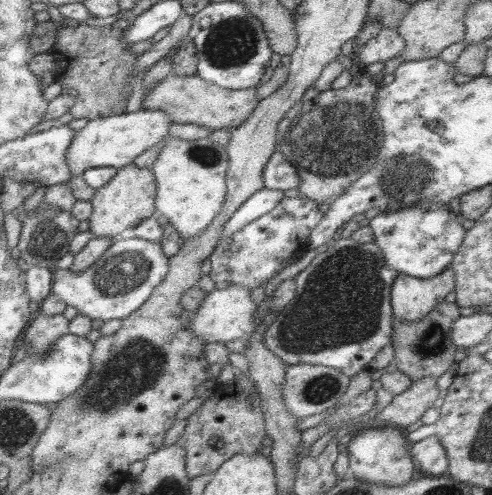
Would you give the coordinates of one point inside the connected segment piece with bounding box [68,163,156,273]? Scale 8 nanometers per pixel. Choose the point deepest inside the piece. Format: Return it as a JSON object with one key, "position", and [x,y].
{"position":[128,198]}

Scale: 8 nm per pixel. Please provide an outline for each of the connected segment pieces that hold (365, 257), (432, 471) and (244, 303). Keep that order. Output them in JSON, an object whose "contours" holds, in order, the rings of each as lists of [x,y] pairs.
{"contours":[[[[340,238],[340,240],[332,241],[326,247],[319,249],[313,261],[309,263],[301,273],[295,277],[295,298],[279,310],[279,314],[275,317],[275,320],[267,326],[265,333],[263,334],[263,342],[265,347],[271,351],[275,356],[278,356],[285,365],[294,364],[312,364],[321,365],[336,368],[340,373],[345,376],[351,377],[357,374],[360,370],[368,370],[367,363],[379,352],[379,349],[387,346],[391,342],[391,321],[392,306],[390,305],[390,290],[395,280],[397,273],[393,271],[393,268],[385,265],[381,250],[374,243],[359,244],[355,242],[353,238]]],[[[427,437],[411,443],[410,455],[425,476],[441,476],[448,470],[448,458],[439,439]]],[[[229,285],[225,288],[213,289],[206,293],[200,307],[190,314],[189,332],[197,340],[205,344],[213,342],[229,342],[237,339],[248,340],[255,333],[256,325],[253,324],[253,312],[257,304],[251,299],[252,289],[245,285]]]]}

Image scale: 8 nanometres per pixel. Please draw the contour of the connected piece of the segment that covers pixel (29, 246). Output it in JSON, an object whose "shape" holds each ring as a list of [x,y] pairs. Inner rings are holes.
{"shape":[[[41,205],[38,209],[21,212],[17,216],[21,223],[21,234],[16,246],[20,252],[20,258],[30,266],[39,266],[53,269],[56,262],[69,252],[69,246],[75,236],[78,221],[73,218],[69,211],[61,212],[55,208]]]}

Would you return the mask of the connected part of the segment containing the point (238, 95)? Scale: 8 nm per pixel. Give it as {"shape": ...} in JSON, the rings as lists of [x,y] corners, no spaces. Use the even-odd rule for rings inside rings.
{"shape":[[[167,73],[159,82],[152,84],[144,94],[140,106],[150,111],[163,111],[173,123],[198,124],[209,130],[233,129],[241,124],[258,103],[256,86],[241,90],[229,90],[211,85],[196,74],[181,76]]]}

